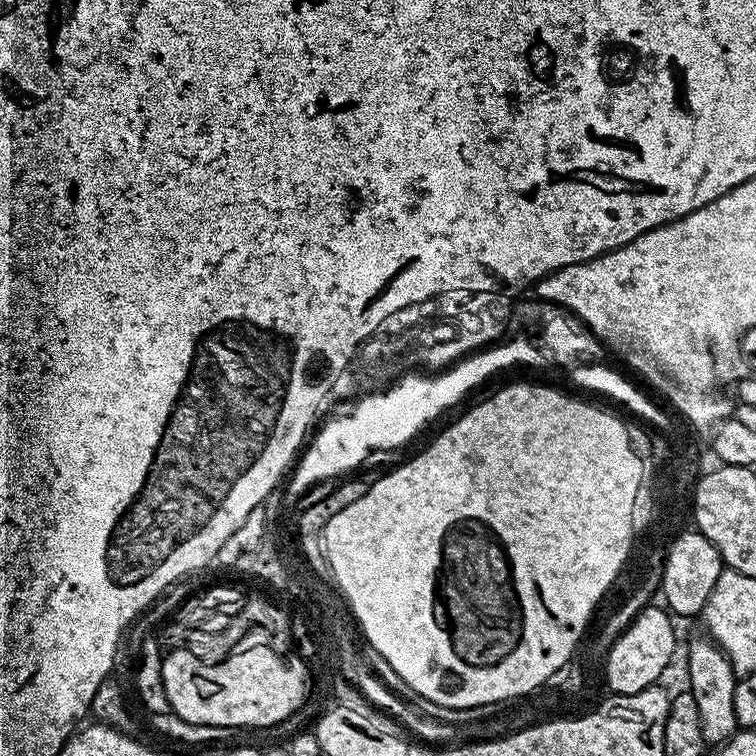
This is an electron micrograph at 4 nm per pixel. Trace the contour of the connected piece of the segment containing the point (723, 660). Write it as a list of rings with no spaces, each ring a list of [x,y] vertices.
[[[711,638],[692,640],[688,644],[688,684],[687,691],[694,694],[698,715],[702,722],[702,738],[705,745],[719,746],[732,739],[738,731],[734,718],[734,686],[738,673],[732,668],[728,656],[720,645]]]

